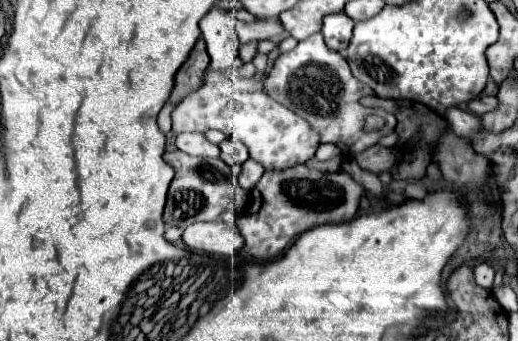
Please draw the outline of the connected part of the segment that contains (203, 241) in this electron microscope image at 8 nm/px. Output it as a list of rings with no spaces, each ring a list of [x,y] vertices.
[[[222,220],[190,224],[184,230],[182,240],[190,250],[208,252],[208,254],[236,256],[244,248],[244,238],[240,236],[240,232],[232,230]]]

